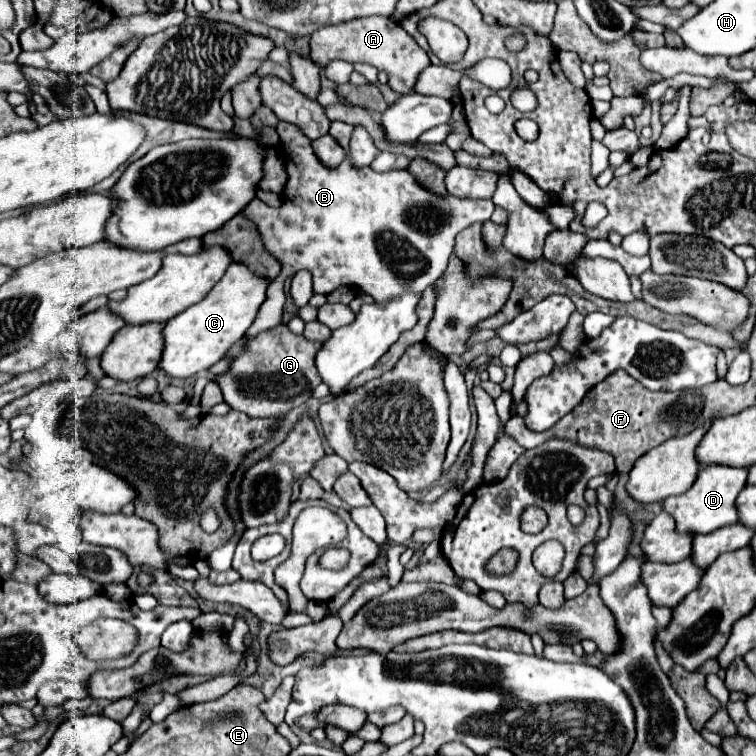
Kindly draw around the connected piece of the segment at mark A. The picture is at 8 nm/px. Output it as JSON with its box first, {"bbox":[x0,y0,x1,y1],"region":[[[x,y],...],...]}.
{"bbox":[310,17,430,95],"region":[[[360,17],[354,21],[322,27],[312,33],[310,39],[310,59],[318,63],[320,67],[328,65],[334,59],[344,59],[350,63],[370,63],[376,69],[384,69],[390,75],[390,89],[406,95],[414,93],[414,83],[420,75],[430,65],[430,59],[426,51],[414,41],[412,35],[408,35],[400,23],[390,21],[388,17]]]}

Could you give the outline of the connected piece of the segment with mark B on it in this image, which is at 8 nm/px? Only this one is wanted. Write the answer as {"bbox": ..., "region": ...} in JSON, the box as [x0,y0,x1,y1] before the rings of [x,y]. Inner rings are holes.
{"bbox":[242,121,494,339],"region":[[[280,121],[276,131],[282,139],[288,171],[284,203],[274,209],[256,197],[242,213],[258,225],[266,249],[282,261],[282,273],[270,283],[266,300],[243,339],[252,339],[281,323],[286,302],[284,279],[292,277],[298,269],[312,271],[314,293],[322,295],[330,295],[342,285],[362,289],[376,303],[390,301],[404,291],[422,293],[444,273],[454,249],[454,237],[472,223],[488,221],[494,211],[492,201],[430,193],[414,181],[408,169],[376,173],[370,167],[356,169],[346,161],[330,169],[318,161],[308,137],[302,137],[298,127]],[[418,207],[434,207],[442,213],[442,221],[432,235],[422,233],[410,221],[412,209]],[[416,259],[426,259],[426,265],[422,269],[408,267]]]}

